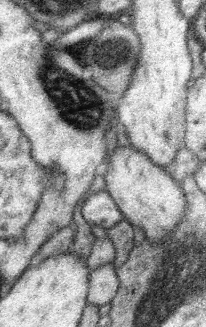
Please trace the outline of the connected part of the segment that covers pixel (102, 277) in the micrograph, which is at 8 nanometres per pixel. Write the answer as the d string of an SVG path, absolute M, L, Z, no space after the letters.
M104 264L90 272L88 276L88 296L86 304L102 308L114 300L118 292L118 278L114 264Z

